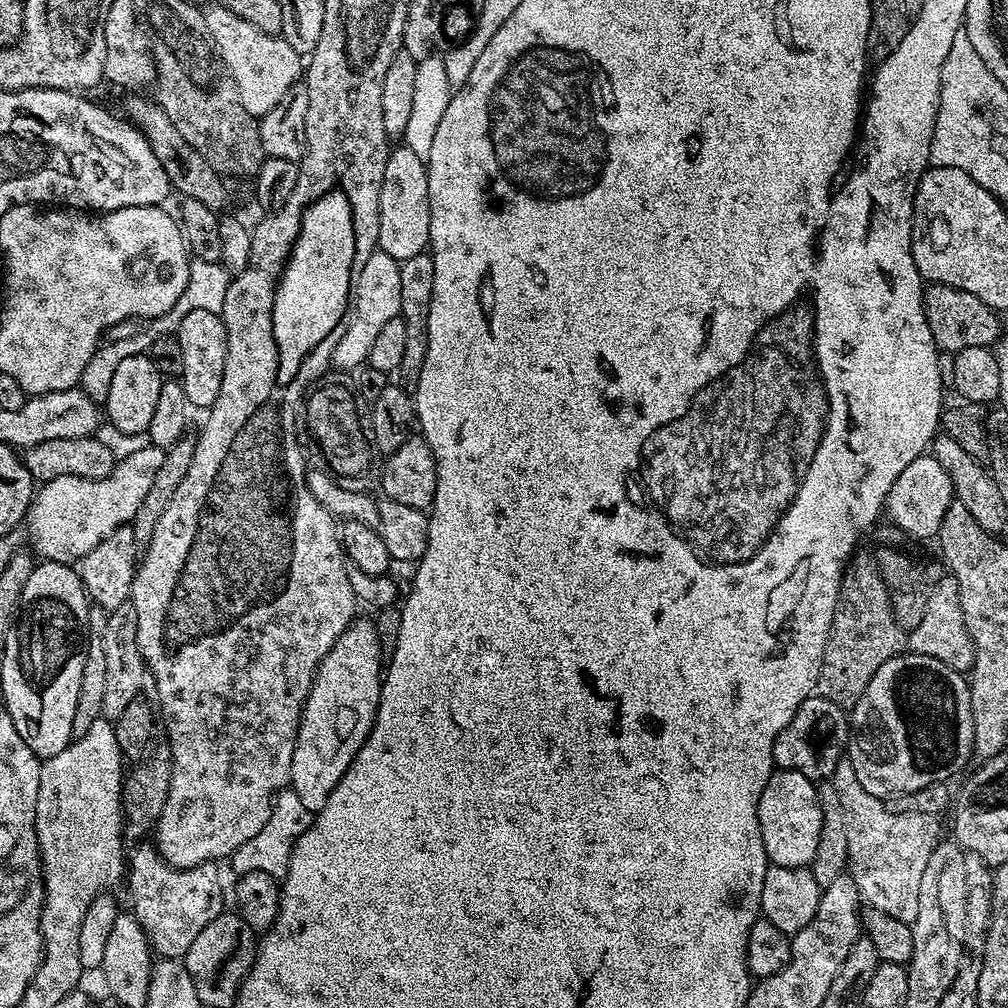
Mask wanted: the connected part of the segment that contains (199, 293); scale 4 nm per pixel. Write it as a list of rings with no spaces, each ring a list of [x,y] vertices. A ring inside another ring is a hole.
[[[193,259],[190,263],[190,278],[186,290],[182,290],[182,298],[178,298],[178,302],[174,302],[174,306],[170,310],[166,310],[166,314],[147,321],[147,327],[137,337],[122,341],[108,340],[101,343],[90,358],[90,362],[86,362],[86,370],[82,374],[79,387],[83,388],[84,393],[91,400],[104,401],[110,394],[110,382],[114,378],[114,369],[118,366],[118,362],[122,362],[122,358],[139,356],[152,341],[158,339],[162,334],[175,333],[176,327],[182,322],[182,318],[186,318],[186,314],[190,314],[190,310],[210,310],[211,312],[223,313],[226,290],[230,290],[232,277],[233,273],[227,272],[221,263],[215,264],[214,262]]]

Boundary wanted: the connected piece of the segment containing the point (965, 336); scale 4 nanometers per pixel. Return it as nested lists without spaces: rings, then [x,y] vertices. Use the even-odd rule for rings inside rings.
[[[929,283],[924,290],[924,313],[936,347],[944,354],[970,350],[970,346],[992,348],[1002,335],[997,309],[954,286]]]

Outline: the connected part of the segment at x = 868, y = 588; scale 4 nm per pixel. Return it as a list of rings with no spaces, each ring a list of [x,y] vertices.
[[[853,555],[844,565],[844,576],[840,579],[840,593],[834,606],[816,692],[838,707],[851,710],[862,698],[866,686],[870,686],[870,678],[878,674],[878,666],[901,655],[905,648],[906,634],[898,622],[894,622],[886,582],[882,582],[875,555]]]

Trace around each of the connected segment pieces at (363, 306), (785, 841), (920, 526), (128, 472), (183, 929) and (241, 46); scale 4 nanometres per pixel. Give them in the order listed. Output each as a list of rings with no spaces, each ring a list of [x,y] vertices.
[[[379,250],[372,252],[370,258],[366,258],[366,266],[362,266],[362,275],[358,278],[358,286],[354,290],[352,318],[346,328],[346,334],[342,336],[342,342],[338,342],[338,346],[334,348],[331,367],[344,374],[352,374],[363,369],[368,363],[370,346],[374,346],[374,338],[378,338],[382,326],[386,326],[390,318],[400,315],[401,306],[400,261]]]
[[[794,770],[773,771],[772,776],[766,782],[756,809],[760,823],[760,837],[766,846],[769,865],[777,868],[808,868],[811,865],[822,834],[823,822],[817,789],[817,785],[808,780],[806,774],[798,774]]]
[[[925,454],[914,458],[902,474],[890,486],[890,494],[886,505],[886,516],[889,516],[902,531],[916,540],[928,540],[940,531],[940,523],[951,506],[954,499],[954,489],[950,474],[938,466],[938,462],[931,456]]]
[[[155,446],[136,448],[128,457],[121,459],[106,478],[91,480],[90,478],[54,478],[43,485],[44,488],[35,493],[32,504],[28,508],[26,528],[32,539],[31,551],[41,561],[53,560],[59,564],[75,565],[102,538],[106,538],[114,530],[131,525],[134,514],[138,514],[138,506],[142,506],[142,498],[150,491],[154,482],[154,474],[158,474],[164,461],[165,449]]]
[[[140,842],[131,849],[130,863],[126,868],[126,884],[132,891],[132,907],[136,920],[141,924],[142,930],[148,936],[151,950],[160,958],[182,958],[186,950],[190,950],[190,942],[198,938],[198,933],[203,930],[209,922],[214,922],[221,912],[225,911],[224,888],[220,885],[220,872],[215,863],[199,864],[193,868],[173,868],[160,857],[155,847],[148,842]]]
[[[219,6],[207,9],[204,21],[216,51],[238,86],[242,106],[246,106],[246,110],[250,110],[250,114],[257,118],[274,110],[274,106],[286,98],[286,90],[293,88],[302,76],[302,58],[294,46],[290,46],[283,35],[266,34],[258,30],[258,26],[250,26],[250,22],[244,18],[238,18],[236,14],[230,14],[230,10]]]

